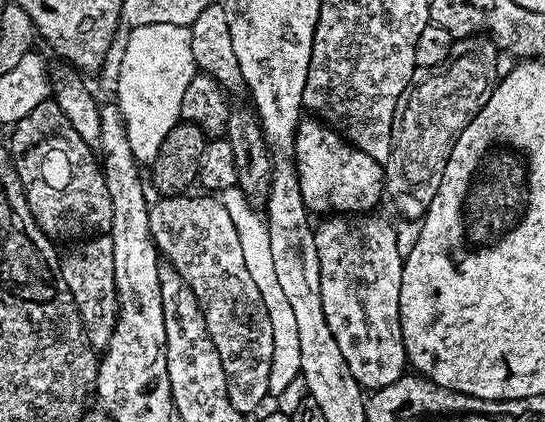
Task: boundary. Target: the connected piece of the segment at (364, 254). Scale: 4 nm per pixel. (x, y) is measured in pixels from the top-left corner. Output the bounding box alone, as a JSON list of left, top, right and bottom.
[315,214,409,390]

